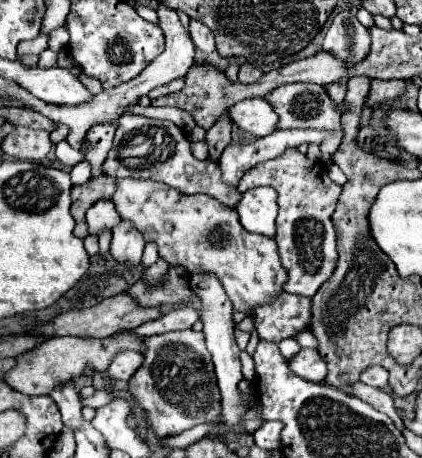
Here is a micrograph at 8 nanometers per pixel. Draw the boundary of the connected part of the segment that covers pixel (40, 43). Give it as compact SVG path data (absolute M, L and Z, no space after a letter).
M39 34L37 38L33 38L31 42L21 42L19 46L17 46L17 50L33 50L33 54L39 54L41 50L45 50L47 48L47 36L43 36L43 34Z

